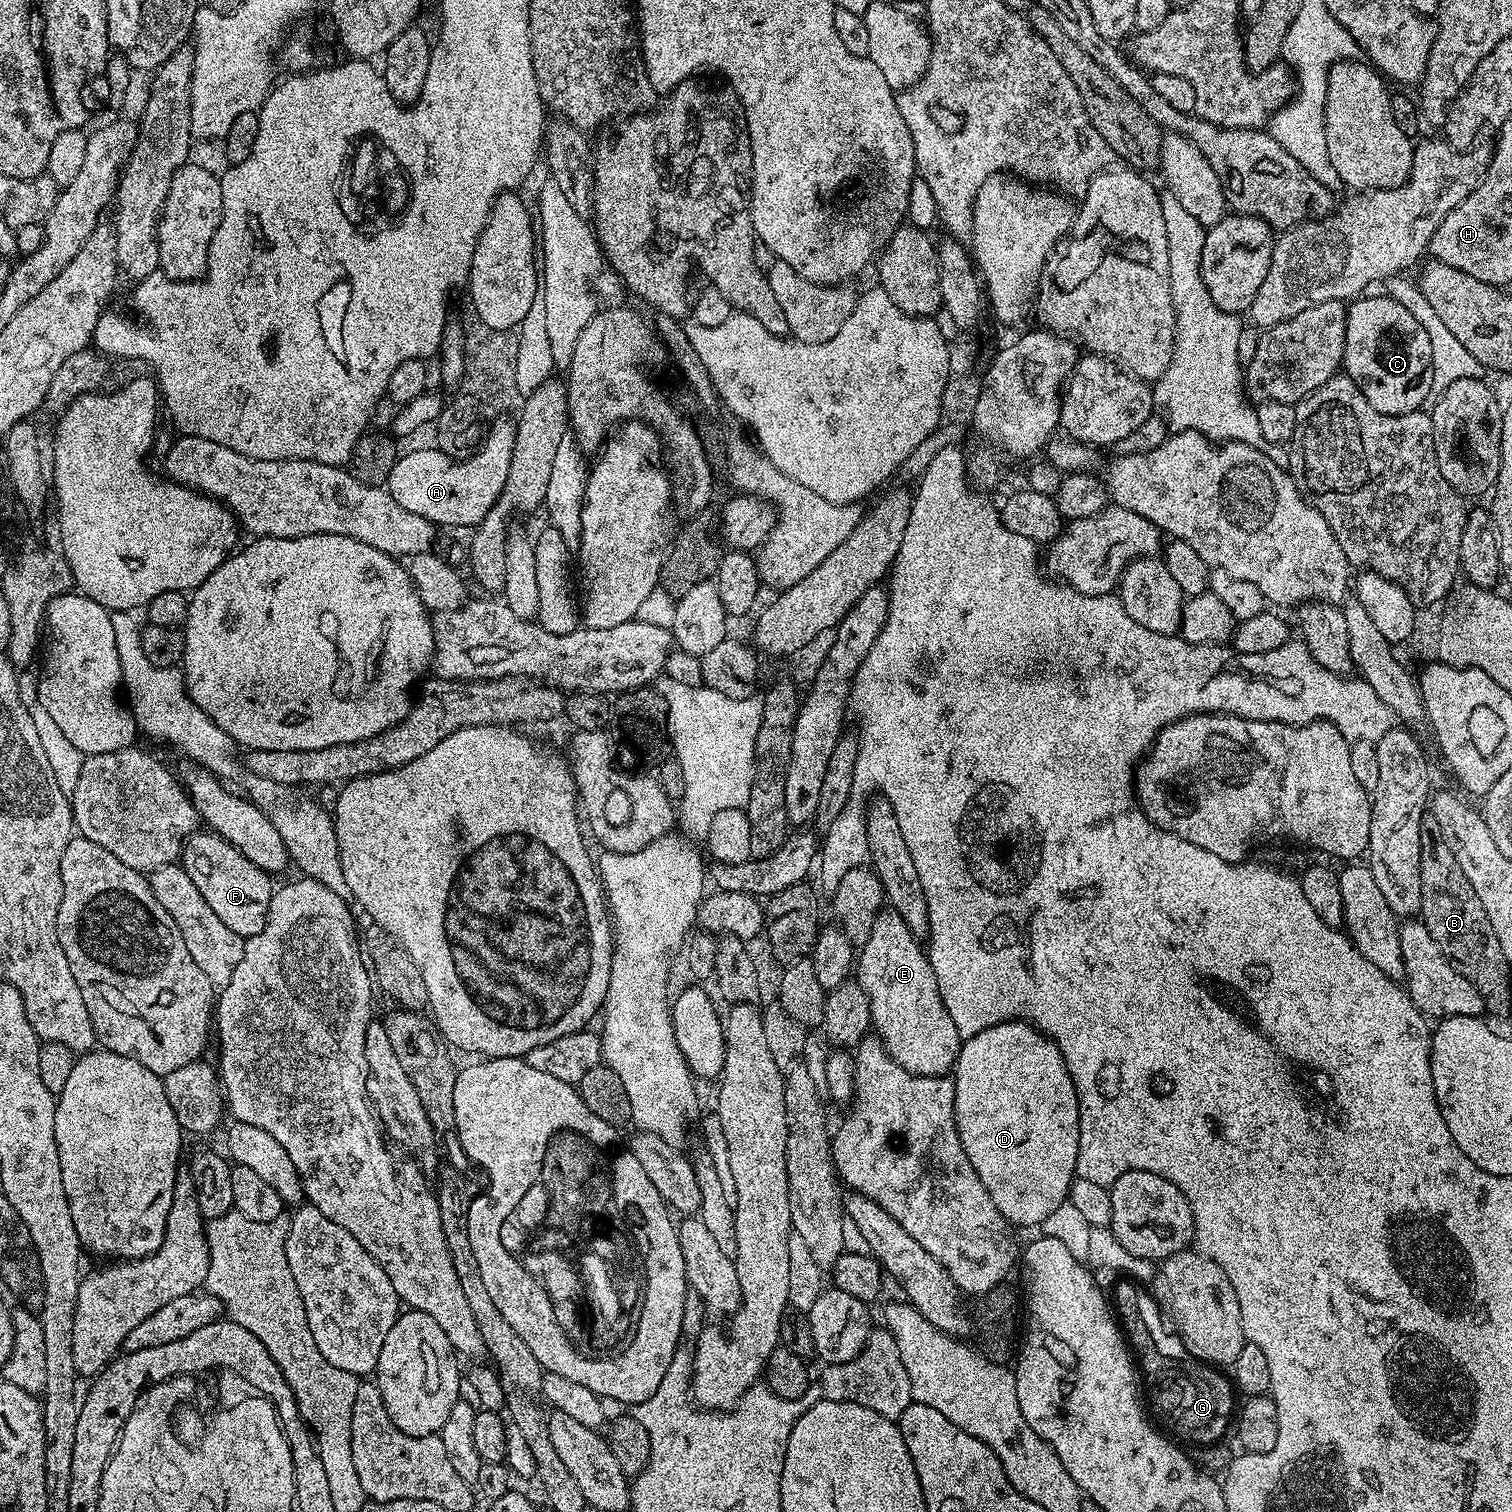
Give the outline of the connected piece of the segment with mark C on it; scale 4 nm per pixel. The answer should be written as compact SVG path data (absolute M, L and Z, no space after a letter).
M1372 294L1353 299L1344 313L1343 371L1360 387L1366 402L1370 402L1370 406L1374 406L1374 410L1382 414L1397 416L1423 409L1424 399L1430 396L1432 386L1430 338L1426 330L1422 330L1422 322L1418 322L1418 318L1414 318L1414 314L1410 314L1406 306L1383 294L1368 295Z

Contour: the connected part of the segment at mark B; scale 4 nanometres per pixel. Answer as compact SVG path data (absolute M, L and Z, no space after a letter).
M1425 814L1420 827L1420 881L1422 882L1422 902L1418 913L1424 921L1430 938L1438 942L1438 950L1461 972L1480 992L1485 1009L1504 1016L1508 1012L1508 984L1504 981L1506 963L1500 952L1498 938L1491 928L1490 919L1482 902L1478 900L1473 886L1458 866L1458 861L1450 852L1450 847L1435 835L1439 830L1435 818Z

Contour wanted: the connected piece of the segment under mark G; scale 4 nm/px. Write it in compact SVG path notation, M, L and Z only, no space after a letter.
M1128 1278L1120 1279L1124 1280L1116 1284L1114 1312L1131 1351L1138 1357L1142 1384L1143 1387L1144 1384L1148 1387L1148 1396L1152 1399L1157 1414L1181 1436L1181 1441L1189 1440L1189 1445L1199 1446L1223 1441L1224 1431L1227 1428L1229 1431L1230 1417L1234 1412L1234 1392L1230 1387L1229 1377L1219 1376L1215 1367L1191 1356L1164 1317L1154 1310L1153 1297L1145 1289L1144 1293L1139 1283Z

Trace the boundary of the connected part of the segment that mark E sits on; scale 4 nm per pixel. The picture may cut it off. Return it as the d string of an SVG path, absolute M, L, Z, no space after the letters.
M891 906L880 911L874 922L874 930L870 930L870 938L859 949L858 959L854 964L854 976L862 990L866 990L866 998L870 998L870 1014L875 1035L879 1036L894 1062L919 1076L947 1076L955 1069L962 1043L958 1026L954 1026L954 1021L944 1005L927 951L912 933L910 926L906 926L904 919Z

